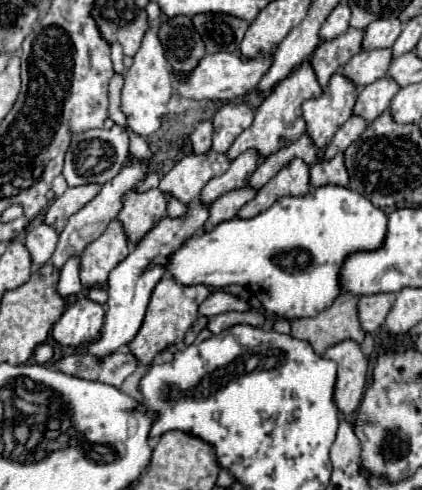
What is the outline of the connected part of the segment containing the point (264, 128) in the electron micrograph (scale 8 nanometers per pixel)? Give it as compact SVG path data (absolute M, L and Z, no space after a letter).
M304 61L300 67L296 67L286 79L282 79L272 93L262 101L262 105L256 109L256 117L254 123L232 143L232 147L226 151L226 157L230 161L234 161L240 153L254 149L260 155L260 163L270 157L270 153L276 153L278 149L282 149L282 145L290 145L294 141L298 141L298 137L302 137L302 133L306 131L306 123L302 119L302 103L314 97L322 95L322 87L316 81L314 69L308 61Z

